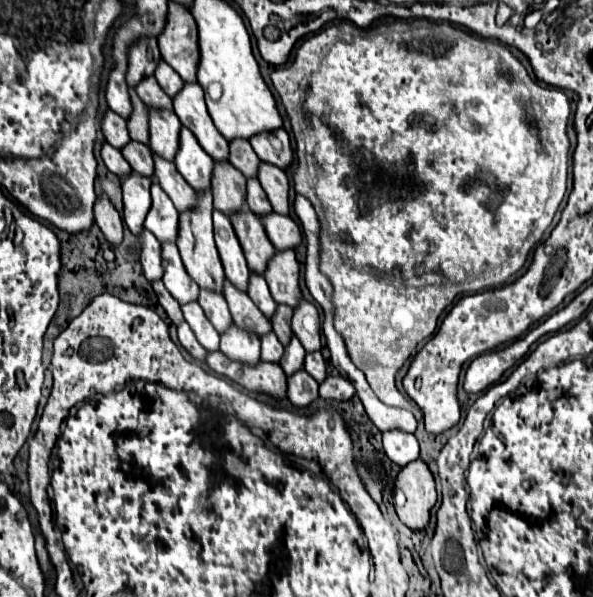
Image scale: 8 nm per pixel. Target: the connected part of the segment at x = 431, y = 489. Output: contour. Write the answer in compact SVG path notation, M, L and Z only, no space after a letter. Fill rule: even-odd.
M415 459L403 467L395 479L393 501L399 519L411 529L423 529L429 523L429 511L437 501L435 479L427 463Z

